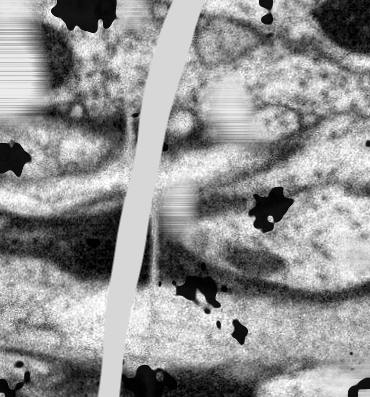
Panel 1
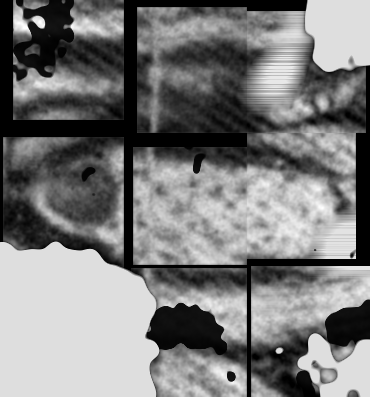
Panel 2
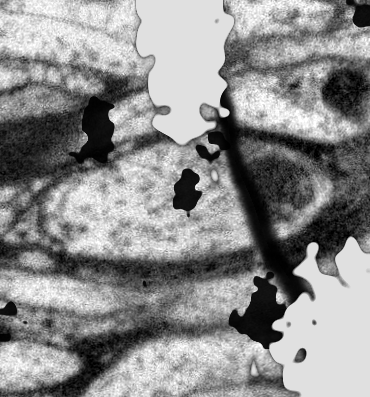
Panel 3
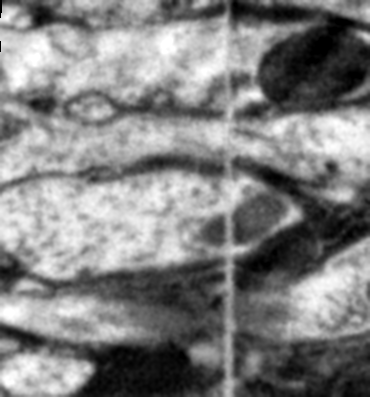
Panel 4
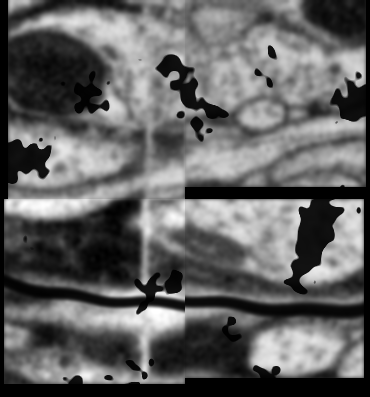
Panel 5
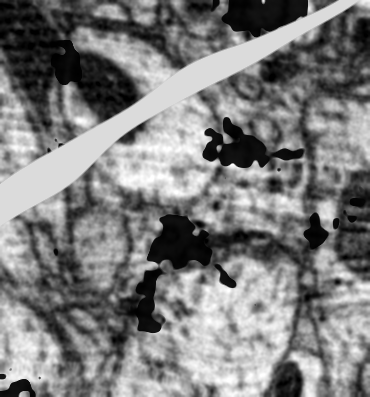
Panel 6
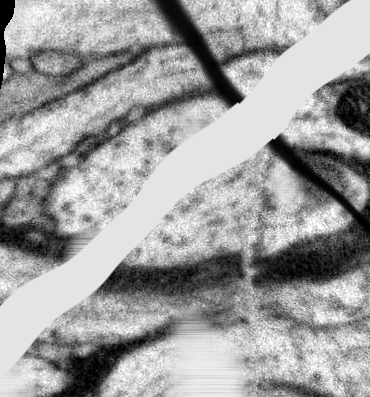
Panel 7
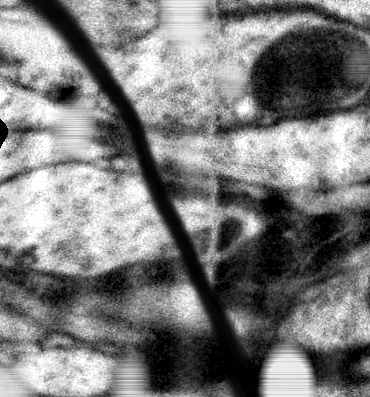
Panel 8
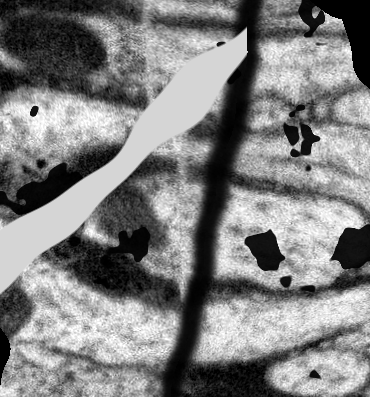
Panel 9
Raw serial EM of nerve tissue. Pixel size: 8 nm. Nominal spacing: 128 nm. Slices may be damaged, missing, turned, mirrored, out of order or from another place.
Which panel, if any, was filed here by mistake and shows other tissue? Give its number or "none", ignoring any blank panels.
6

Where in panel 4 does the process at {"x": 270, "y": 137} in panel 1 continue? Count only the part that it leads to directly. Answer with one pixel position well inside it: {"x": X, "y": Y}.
{"x": 88, "y": 108}

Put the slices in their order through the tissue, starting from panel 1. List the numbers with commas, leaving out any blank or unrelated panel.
1, 5, 8, 4, 9, 2, 3, 7

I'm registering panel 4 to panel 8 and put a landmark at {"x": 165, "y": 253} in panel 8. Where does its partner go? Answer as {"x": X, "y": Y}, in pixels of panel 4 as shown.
{"x": 144, "y": 266}

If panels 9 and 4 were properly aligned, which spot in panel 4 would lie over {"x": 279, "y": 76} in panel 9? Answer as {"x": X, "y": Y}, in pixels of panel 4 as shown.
{"x": 71, "y": 70}

